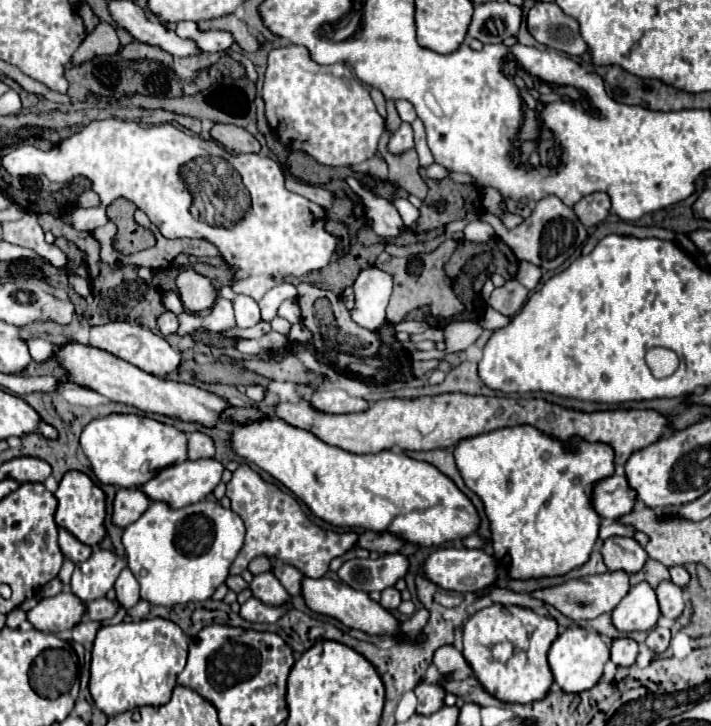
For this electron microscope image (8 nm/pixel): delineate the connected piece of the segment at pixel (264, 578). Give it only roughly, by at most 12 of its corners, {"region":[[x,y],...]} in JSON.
{"region":[[273,571],[255,575],[251,591],[267,605],[283,605],[289,593]]}

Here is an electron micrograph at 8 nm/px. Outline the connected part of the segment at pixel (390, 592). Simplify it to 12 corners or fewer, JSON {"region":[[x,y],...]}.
{"region":[[395,587],[381,593],[381,605],[395,611],[401,605],[401,593]]}

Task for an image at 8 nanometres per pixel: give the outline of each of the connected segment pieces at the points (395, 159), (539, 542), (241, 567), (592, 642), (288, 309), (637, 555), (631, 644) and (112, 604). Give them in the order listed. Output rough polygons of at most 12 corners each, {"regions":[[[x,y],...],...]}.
{"regions":[[[389,133],[379,147],[389,165],[389,181],[425,199],[428,190],[418,182],[417,152],[387,153]],[[531,425],[453,457],[511,579],[589,559],[613,449]],[[247,463],[227,483],[247,529],[231,565],[277,557],[311,579],[353,549],[355,531],[317,531],[291,493]],[[567,627],[549,649],[565,693],[597,685],[609,647],[597,631]],[[285,301],[279,315],[291,323],[299,321],[299,305]],[[609,537],[601,547],[609,571],[635,573],[645,549],[631,537]],[[629,637],[613,639],[611,661],[629,667],[637,659],[637,643]],[[107,597],[87,603],[87,615],[95,621],[113,619],[117,599]]]}

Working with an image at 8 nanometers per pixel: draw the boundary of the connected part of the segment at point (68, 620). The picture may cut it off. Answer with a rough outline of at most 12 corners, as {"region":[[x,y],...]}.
{"region":[[71,591],[47,597],[27,613],[39,631],[69,631],[85,617]]}

